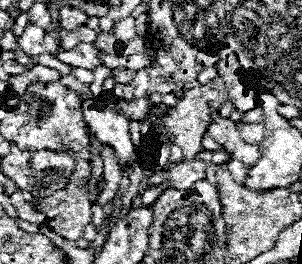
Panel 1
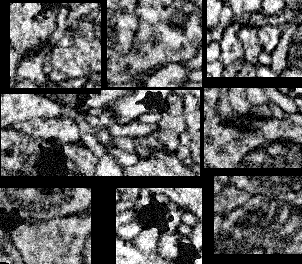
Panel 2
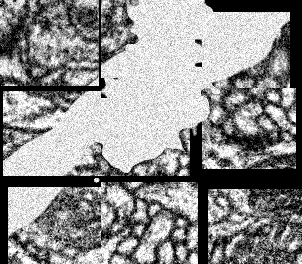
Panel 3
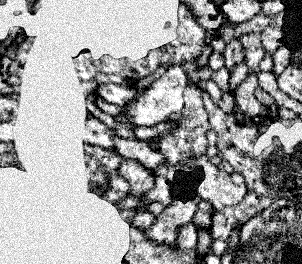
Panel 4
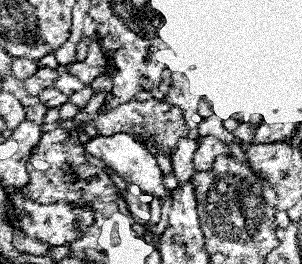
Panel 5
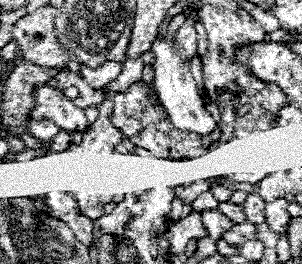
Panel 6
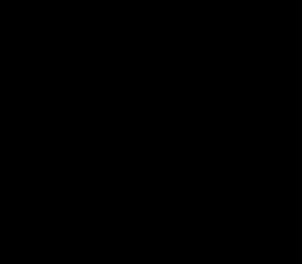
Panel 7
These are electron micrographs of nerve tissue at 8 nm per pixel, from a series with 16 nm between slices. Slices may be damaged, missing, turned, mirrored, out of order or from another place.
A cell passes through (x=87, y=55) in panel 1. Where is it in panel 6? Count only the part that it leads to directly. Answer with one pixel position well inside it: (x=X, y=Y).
(x=235, y=214)

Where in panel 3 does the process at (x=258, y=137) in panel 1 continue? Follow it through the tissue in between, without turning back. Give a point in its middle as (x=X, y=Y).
(x=166, y=256)

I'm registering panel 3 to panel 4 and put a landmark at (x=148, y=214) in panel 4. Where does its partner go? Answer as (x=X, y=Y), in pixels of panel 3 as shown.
(x=131, y=238)

